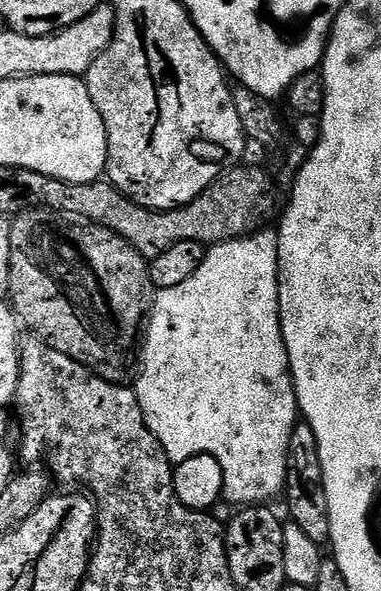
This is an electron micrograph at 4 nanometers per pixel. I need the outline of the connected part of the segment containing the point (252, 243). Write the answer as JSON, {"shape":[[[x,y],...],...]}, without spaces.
{"shape":[[[264,229],[241,239],[229,239],[225,243],[214,244],[193,277],[187,278],[174,289],[165,289],[154,296],[149,322],[145,327],[145,338],[141,343],[141,366],[138,368],[133,390],[139,399],[143,416],[147,419],[148,429],[155,434],[157,441],[161,441],[172,464],[178,465],[181,461],[189,461],[189,457],[198,455],[217,457],[217,461],[221,461],[223,499],[226,502],[239,503],[235,505],[263,505],[271,501],[267,499],[274,495],[284,494],[287,485],[287,446],[295,424],[300,422],[301,412],[295,396],[295,383],[291,379],[289,353],[283,340],[279,316],[279,236],[274,230]]]}

